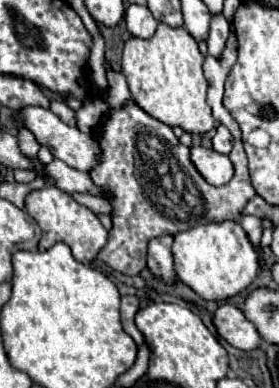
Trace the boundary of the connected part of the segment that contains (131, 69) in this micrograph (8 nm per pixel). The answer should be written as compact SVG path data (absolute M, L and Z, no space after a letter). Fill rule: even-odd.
M159 23L151 39L131 37L125 41L121 65L127 77L133 101L151 117L165 125L181 127L187 133L209 133L215 127L211 107L207 103L207 77L203 73L203 61L197 41L183 27L167 27Z

